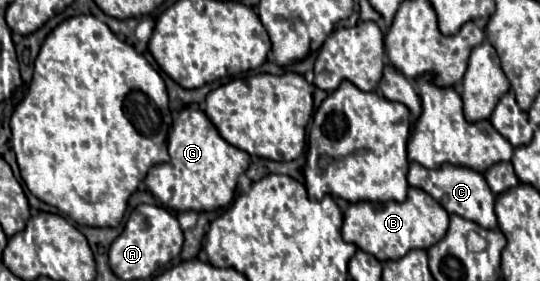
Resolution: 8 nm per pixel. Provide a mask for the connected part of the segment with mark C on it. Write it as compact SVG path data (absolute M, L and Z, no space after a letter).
M412 163L410 171L408 171L408 183L412 187L418 187L418 189L426 191L428 195L432 195L446 209L446 213L454 213L454 215L460 215L464 219L476 221L484 229L496 229L498 227L496 213L494 213L496 197L488 189L488 183L484 181L484 177L478 171L472 171L468 167L448 165L448 163L436 171L430 171L418 163Z

